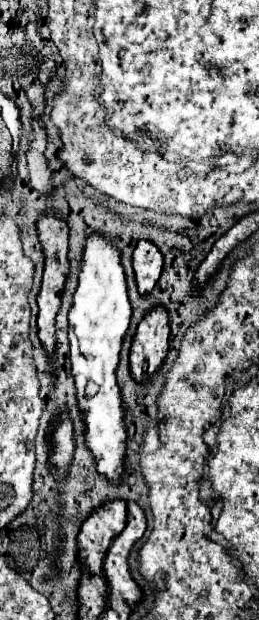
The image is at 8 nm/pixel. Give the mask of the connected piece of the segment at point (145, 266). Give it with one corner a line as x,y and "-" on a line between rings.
140,240
134,250
134,272
136,272
140,296
146,296
154,290
162,274
162,264
164,260
162,260
160,250
152,242

